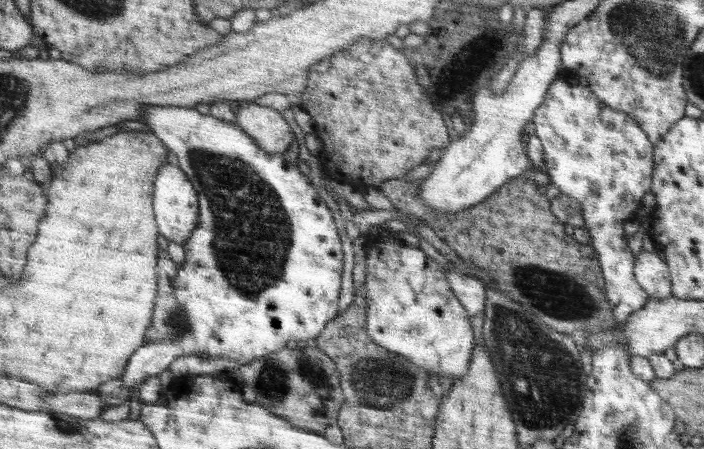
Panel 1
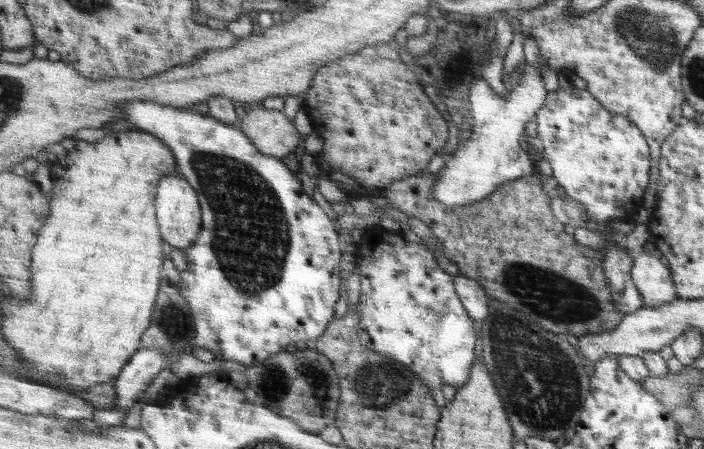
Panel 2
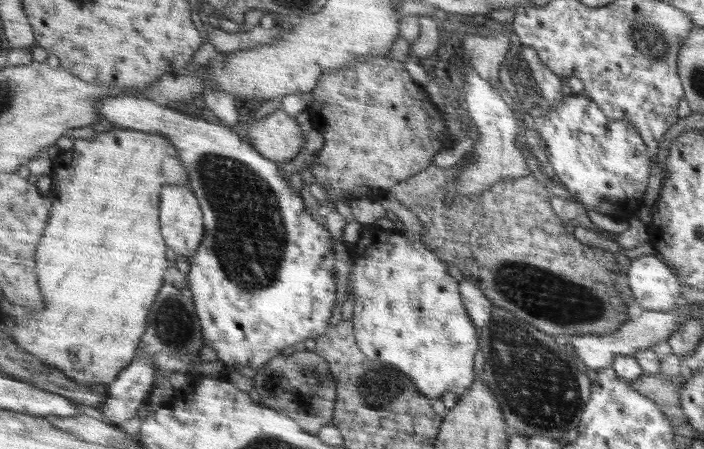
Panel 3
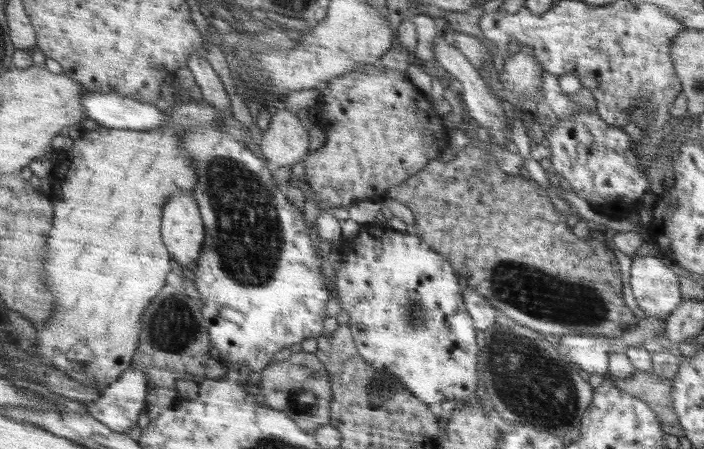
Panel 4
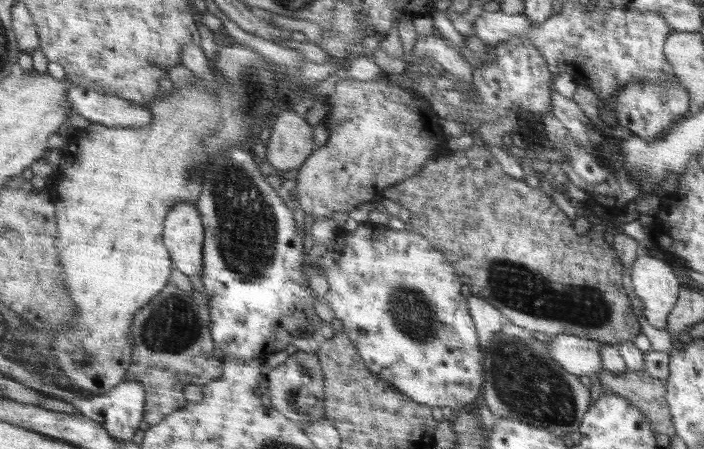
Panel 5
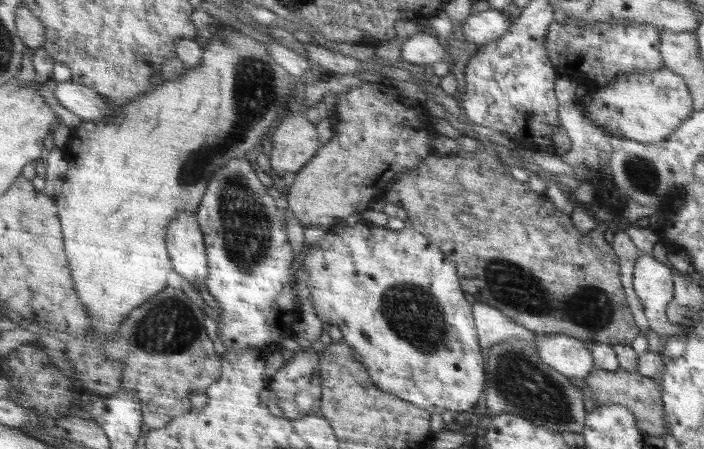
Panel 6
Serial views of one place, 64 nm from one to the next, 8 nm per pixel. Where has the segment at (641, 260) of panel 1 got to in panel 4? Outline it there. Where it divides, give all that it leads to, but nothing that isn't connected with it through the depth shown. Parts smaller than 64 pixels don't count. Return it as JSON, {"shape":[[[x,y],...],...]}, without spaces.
{"shape":[[[635,256],[630,286],[640,310],[647,316],[665,318],[682,301],[678,276],[658,257]]]}

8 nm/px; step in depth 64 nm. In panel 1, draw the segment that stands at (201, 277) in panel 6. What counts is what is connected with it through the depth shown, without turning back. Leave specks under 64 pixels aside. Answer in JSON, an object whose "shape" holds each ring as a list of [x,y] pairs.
{"shape":[[[171,154],[169,161],[160,171],[158,181],[156,181],[154,199],[156,200],[155,211],[161,234],[172,240],[172,242],[176,242],[176,244],[185,244],[199,222],[199,199],[194,184],[184,174],[175,154]]]}

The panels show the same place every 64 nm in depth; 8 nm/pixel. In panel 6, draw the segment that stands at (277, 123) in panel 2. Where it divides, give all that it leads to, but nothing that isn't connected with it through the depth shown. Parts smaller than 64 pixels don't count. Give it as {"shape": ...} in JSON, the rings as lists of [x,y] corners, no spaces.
{"shape":[[[285,114],[273,134],[272,144],[272,173],[282,177],[287,172],[297,173],[319,152],[319,132],[302,116]]]}

